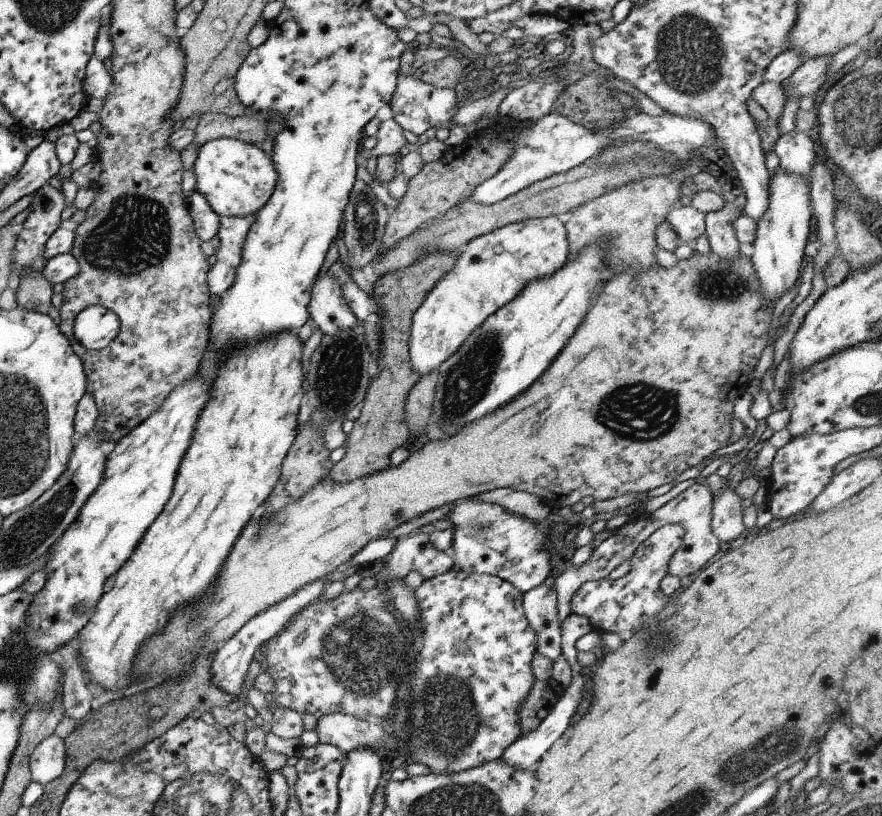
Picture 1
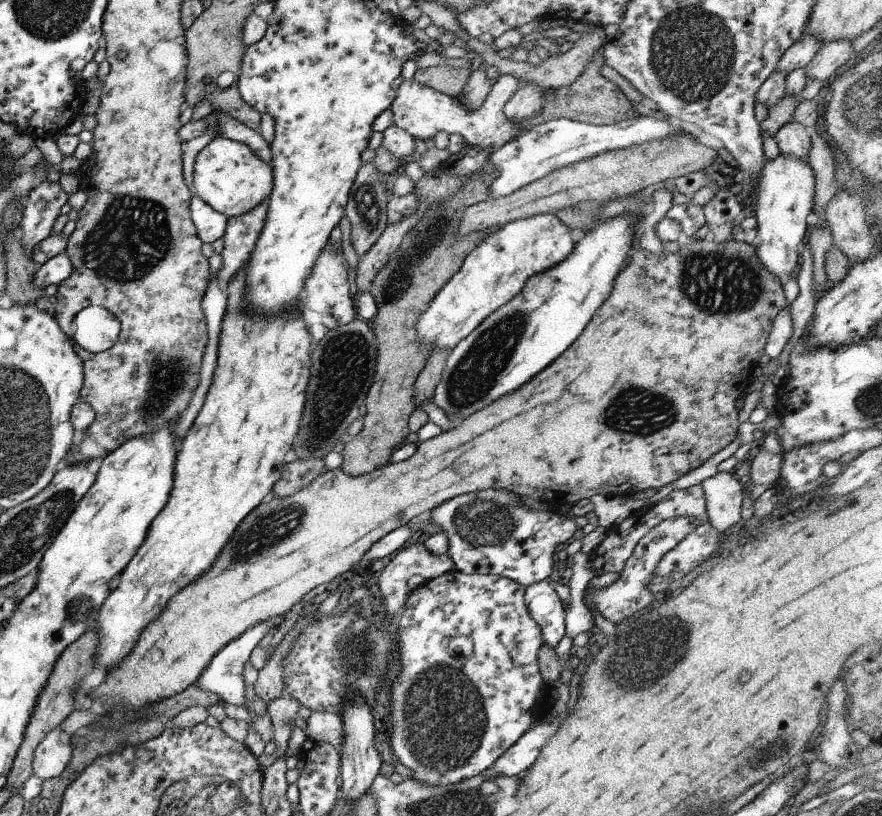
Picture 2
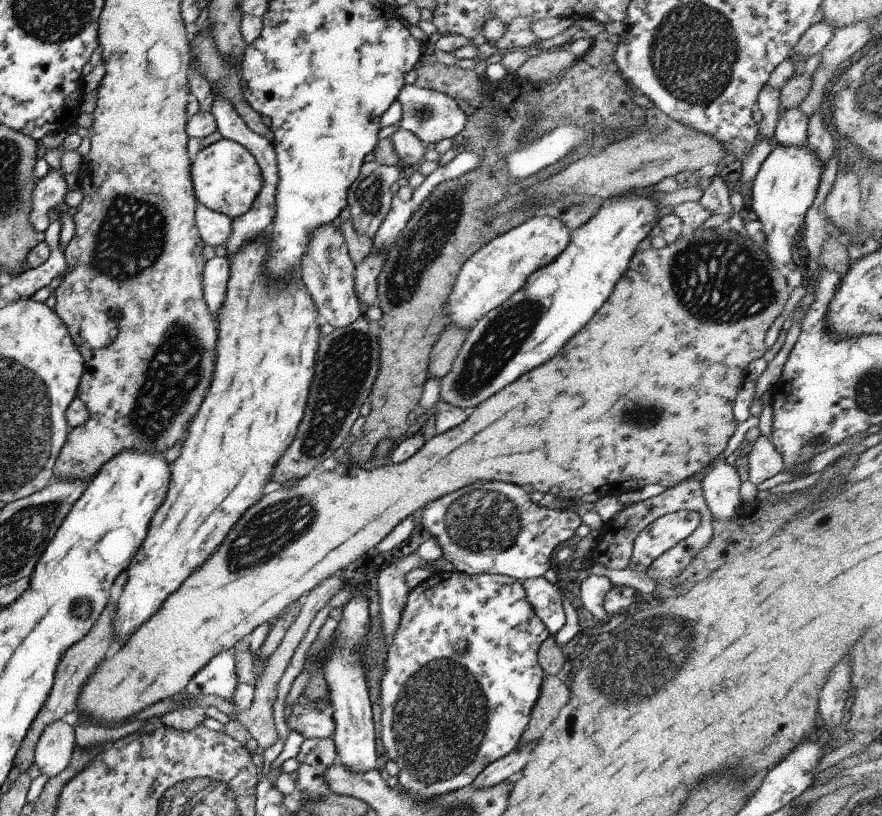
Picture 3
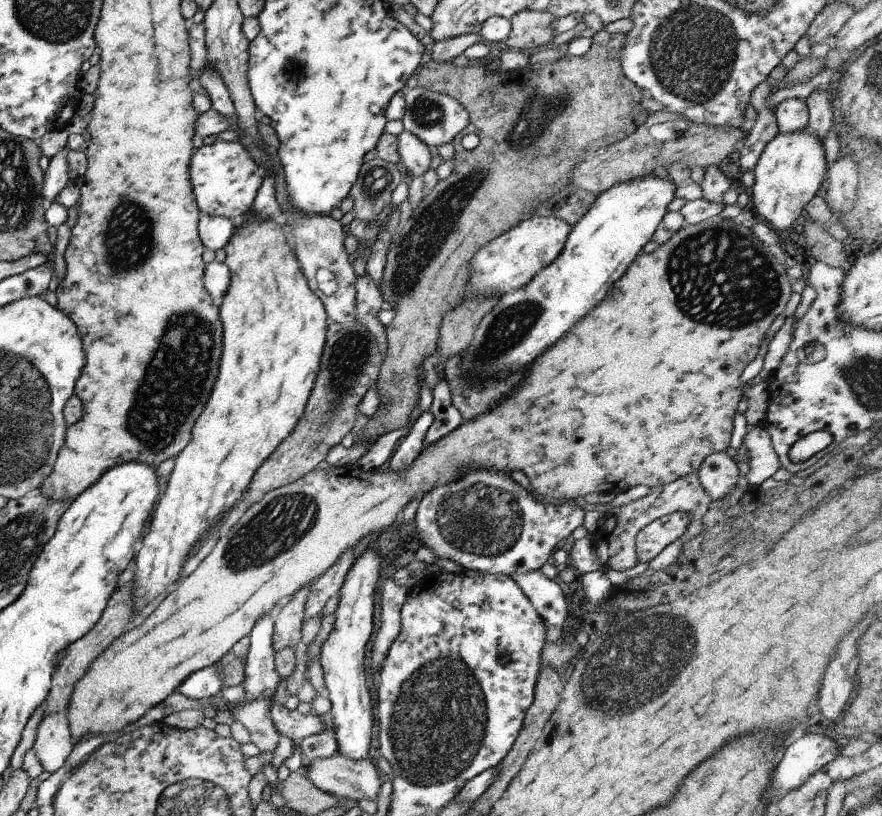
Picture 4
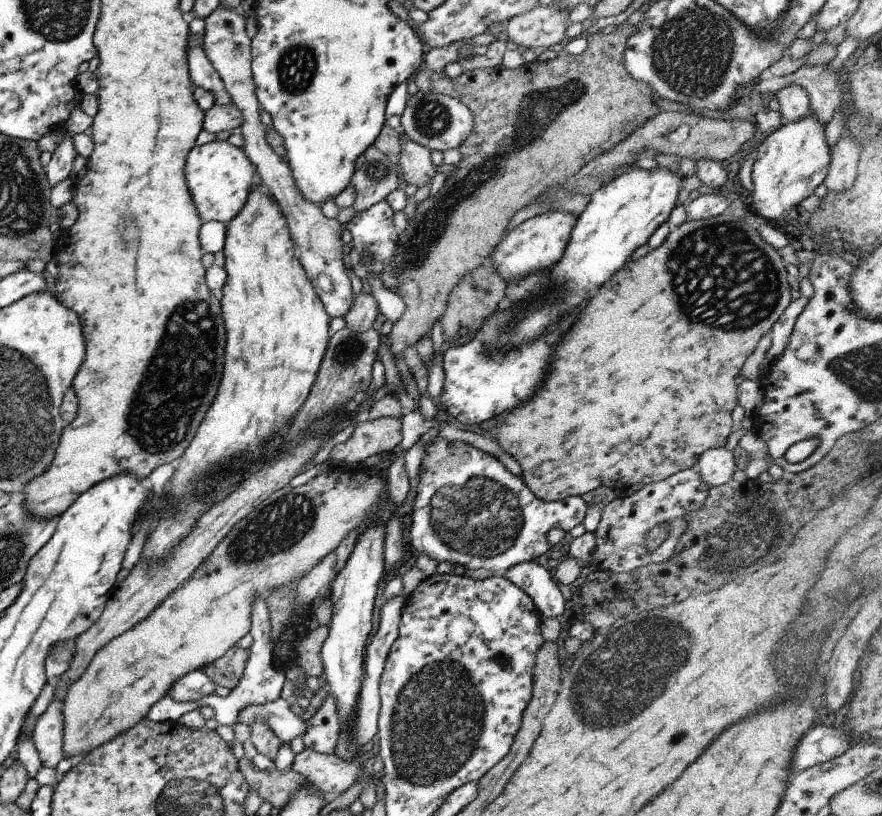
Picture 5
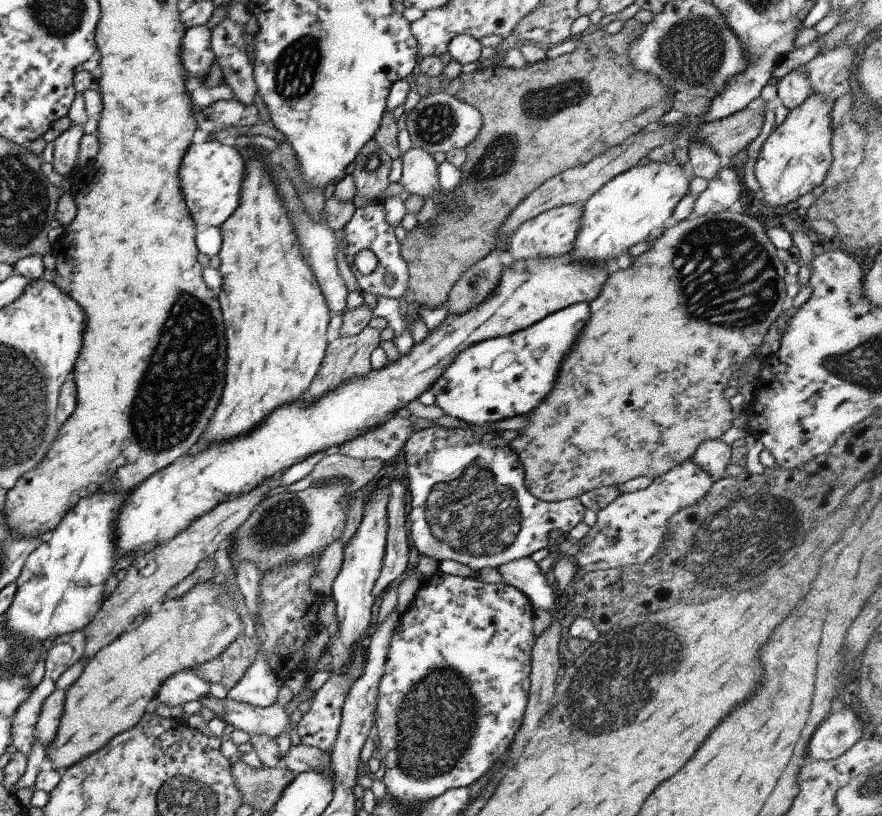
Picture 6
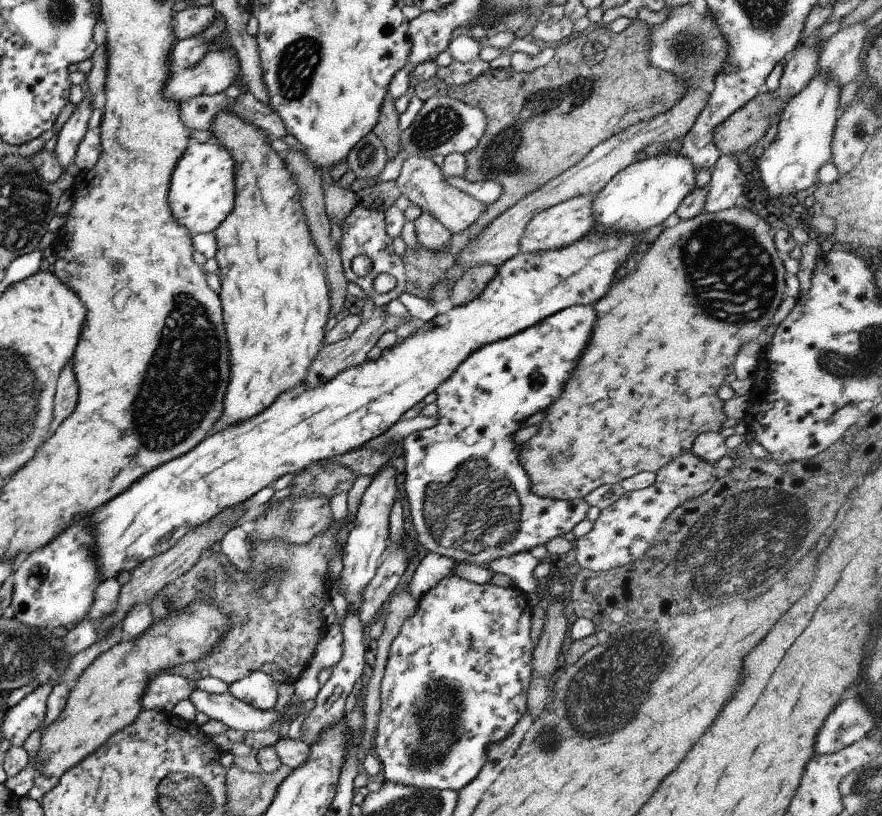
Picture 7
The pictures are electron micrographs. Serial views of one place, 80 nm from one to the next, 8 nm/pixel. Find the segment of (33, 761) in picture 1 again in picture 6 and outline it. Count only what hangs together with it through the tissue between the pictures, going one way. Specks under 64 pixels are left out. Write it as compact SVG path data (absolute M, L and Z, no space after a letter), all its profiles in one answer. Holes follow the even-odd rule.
M54 689L41 704L41 712L39 712L39 718L35 722L33 734L44 751L51 744L51 740L55 740L57 726L59 726L59 720L62 716L63 702L64 691Z

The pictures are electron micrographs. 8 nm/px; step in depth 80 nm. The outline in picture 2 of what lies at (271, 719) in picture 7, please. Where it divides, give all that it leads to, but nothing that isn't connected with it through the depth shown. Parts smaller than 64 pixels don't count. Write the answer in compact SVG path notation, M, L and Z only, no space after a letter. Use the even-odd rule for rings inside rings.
M326 711L311 712L305 722L308 738L339 748L343 744L341 714Z

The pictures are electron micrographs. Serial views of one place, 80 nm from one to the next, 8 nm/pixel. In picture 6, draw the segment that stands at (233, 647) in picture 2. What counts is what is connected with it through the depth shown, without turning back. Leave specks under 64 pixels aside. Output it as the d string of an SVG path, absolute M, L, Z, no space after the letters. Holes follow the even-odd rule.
M190 670L181 671L167 678L159 690L151 707L157 703L165 704L165 706L179 706L187 702L197 701L203 696L207 696L209 692L209 684L197 678Z

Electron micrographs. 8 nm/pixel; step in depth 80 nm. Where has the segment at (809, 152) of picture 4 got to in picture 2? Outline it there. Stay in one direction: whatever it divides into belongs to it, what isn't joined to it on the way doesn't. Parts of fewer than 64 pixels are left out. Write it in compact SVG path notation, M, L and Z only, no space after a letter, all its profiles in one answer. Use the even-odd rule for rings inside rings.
M779 153L773 160L766 160L759 174L757 204L755 204L756 237L754 249L759 266L767 270L780 284L781 274L789 274L797 264L797 246L806 240L807 215L813 207L813 172L807 161L789 158Z

